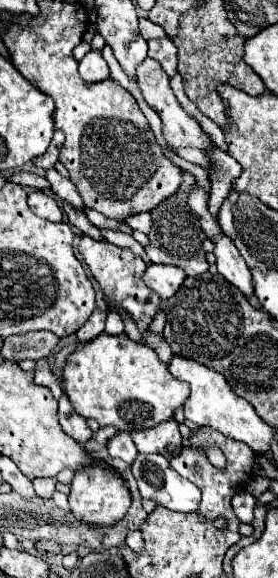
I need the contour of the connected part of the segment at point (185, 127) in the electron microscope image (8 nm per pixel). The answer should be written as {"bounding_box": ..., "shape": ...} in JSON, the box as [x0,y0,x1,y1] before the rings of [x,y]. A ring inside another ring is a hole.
{"bounding_box":[138,57,214,153],"shape":[[[146,57],[142,61],[142,65],[138,67],[138,87],[140,87],[146,103],[160,115],[160,119],[162,119],[162,135],[164,135],[166,145],[168,145],[168,149],[172,153],[176,153],[176,149],[180,149],[180,147],[198,147],[200,151],[206,151],[206,153],[210,153],[214,149],[214,141],[210,139],[210,135],[178,103],[178,99],[176,99],[176,95],[174,95],[174,91],[170,87],[170,79],[168,79],[168,75],[164,73],[164,69],[160,67],[160,63],[156,59]]]}

